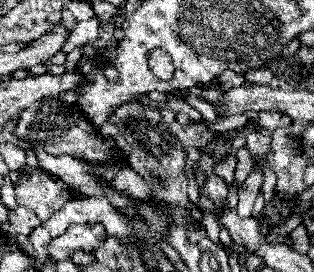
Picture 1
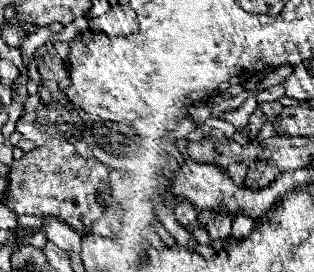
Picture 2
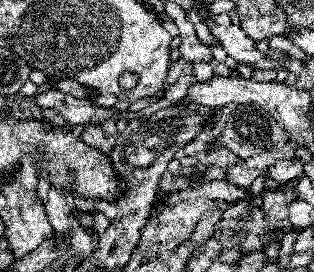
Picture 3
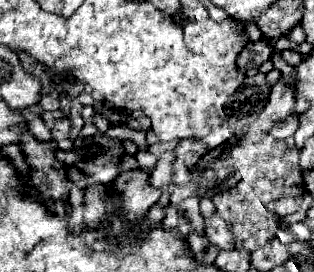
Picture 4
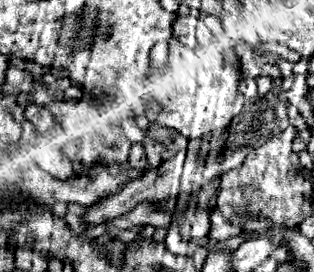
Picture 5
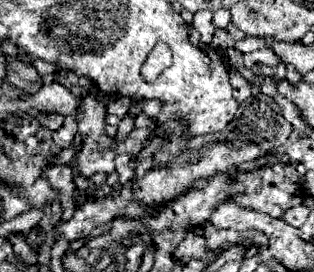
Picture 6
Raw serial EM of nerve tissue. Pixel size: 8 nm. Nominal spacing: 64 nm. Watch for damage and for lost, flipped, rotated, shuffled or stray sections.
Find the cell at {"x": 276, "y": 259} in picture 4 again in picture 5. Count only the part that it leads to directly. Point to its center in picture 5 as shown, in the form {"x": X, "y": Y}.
{"x": 249, "y": 255}

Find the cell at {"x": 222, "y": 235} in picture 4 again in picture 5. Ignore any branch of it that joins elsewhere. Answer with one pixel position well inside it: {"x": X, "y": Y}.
{"x": 221, "y": 231}

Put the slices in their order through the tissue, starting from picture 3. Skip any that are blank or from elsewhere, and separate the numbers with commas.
3, 1, 6, 5, 2, 4

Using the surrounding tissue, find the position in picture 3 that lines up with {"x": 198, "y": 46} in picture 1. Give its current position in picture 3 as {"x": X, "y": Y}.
{"x": 95, "y": 56}

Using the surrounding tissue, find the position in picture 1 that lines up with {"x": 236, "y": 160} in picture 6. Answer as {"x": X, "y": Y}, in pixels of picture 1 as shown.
{"x": 72, "y": 157}

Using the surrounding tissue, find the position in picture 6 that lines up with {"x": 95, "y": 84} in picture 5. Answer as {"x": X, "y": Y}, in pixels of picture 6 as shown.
{"x": 102, "y": 80}

